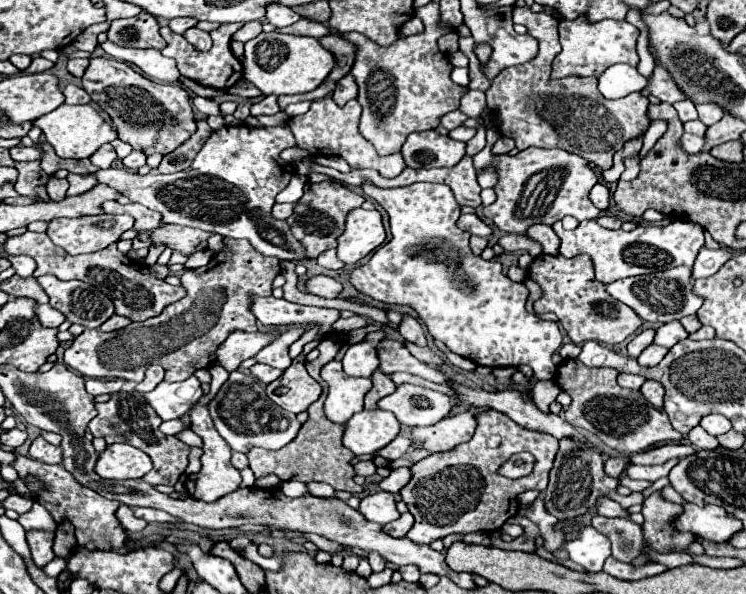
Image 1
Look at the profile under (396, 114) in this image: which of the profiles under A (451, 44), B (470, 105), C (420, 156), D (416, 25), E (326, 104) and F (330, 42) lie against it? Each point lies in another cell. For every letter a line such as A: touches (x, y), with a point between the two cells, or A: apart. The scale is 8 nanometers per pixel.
A: touches (438, 47)
B: touches (461, 98)
C: touches (411, 133)
D: touches (416, 33)
E: touches (365, 138)
F: touches (353, 50)

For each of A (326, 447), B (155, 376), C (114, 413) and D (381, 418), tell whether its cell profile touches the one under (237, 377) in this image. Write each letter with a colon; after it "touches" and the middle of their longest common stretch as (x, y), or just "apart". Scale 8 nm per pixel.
A: touches (276, 449)
B: apart
C: apart
D: apart

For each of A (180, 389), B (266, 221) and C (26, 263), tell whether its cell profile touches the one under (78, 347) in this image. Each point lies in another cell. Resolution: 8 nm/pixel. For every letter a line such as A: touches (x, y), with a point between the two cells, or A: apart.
A: touches (178, 381)
B: touches (253, 248)
C: apart

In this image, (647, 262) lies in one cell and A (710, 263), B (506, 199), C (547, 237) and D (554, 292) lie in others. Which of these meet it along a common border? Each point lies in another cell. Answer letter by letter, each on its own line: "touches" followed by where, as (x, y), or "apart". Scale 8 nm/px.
A: touches (696, 255)
B: touches (587, 220)
C: touches (558, 236)
D: touches (591, 263)

